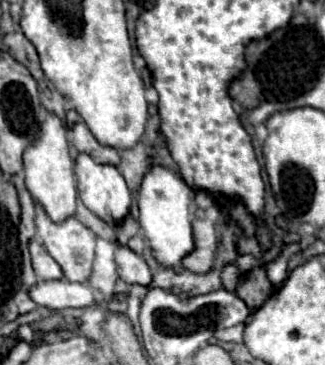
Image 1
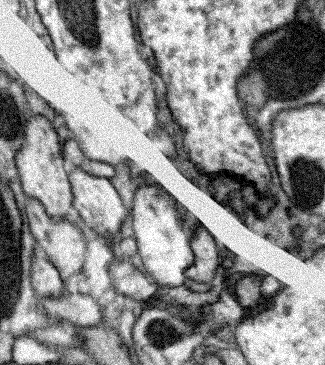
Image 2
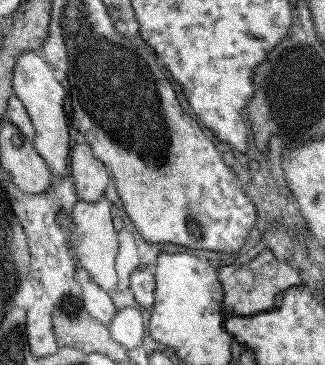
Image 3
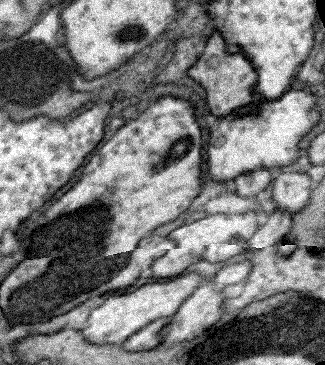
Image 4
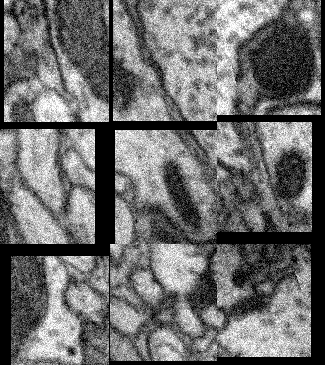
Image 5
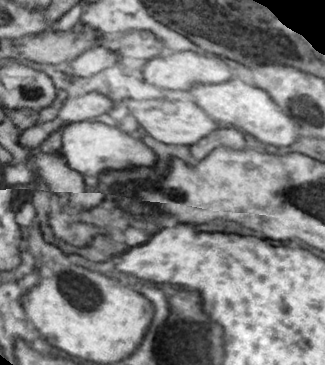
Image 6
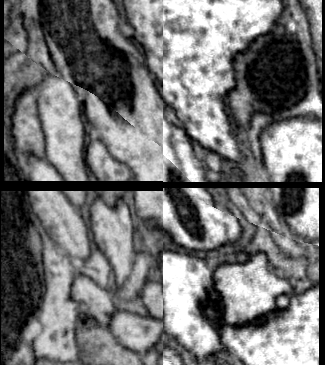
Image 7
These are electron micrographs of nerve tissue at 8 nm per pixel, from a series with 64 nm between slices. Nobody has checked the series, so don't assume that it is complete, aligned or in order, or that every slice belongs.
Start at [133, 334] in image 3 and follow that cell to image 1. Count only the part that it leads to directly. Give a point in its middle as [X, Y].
[60, 295]

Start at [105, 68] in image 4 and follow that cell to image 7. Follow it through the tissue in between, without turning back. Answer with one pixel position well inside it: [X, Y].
[308, 162]

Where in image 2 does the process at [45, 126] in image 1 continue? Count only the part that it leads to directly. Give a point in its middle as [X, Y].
[43, 176]

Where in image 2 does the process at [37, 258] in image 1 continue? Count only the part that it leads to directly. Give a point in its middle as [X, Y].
[47, 281]

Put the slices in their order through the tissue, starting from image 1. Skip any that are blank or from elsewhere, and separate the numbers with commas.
1, 2, 6, 5, 7, 4, 3

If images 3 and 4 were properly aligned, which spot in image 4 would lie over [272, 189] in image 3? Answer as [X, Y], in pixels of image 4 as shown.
[131, 75]

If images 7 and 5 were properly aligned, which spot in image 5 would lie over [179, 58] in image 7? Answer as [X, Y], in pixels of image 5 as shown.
[202, 74]

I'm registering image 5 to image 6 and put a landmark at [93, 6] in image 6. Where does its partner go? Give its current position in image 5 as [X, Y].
[72, 356]

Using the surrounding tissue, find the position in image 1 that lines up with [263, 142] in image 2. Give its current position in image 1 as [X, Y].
[259, 148]

